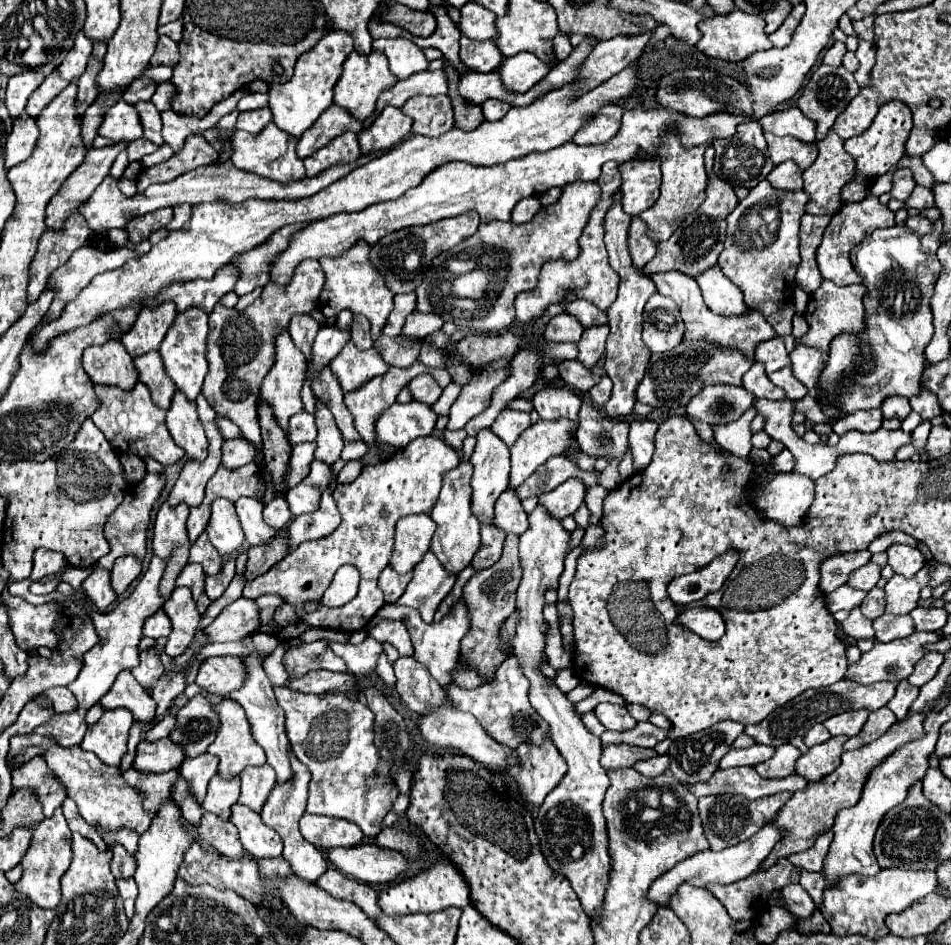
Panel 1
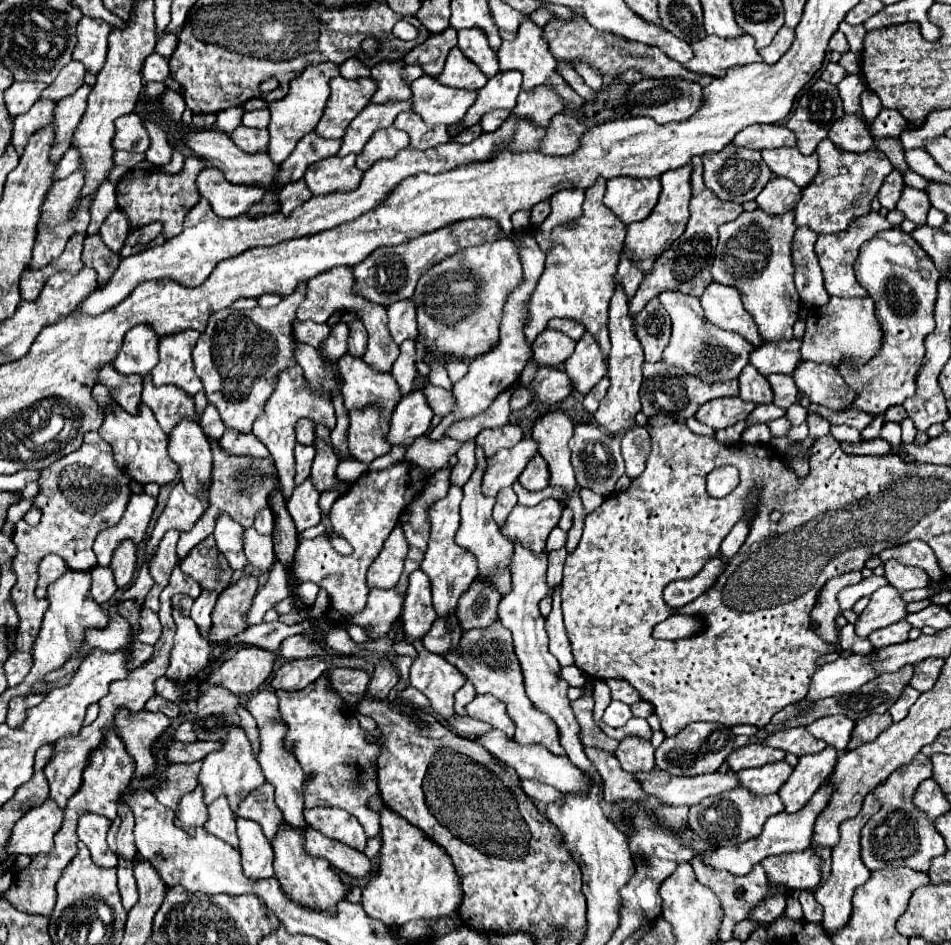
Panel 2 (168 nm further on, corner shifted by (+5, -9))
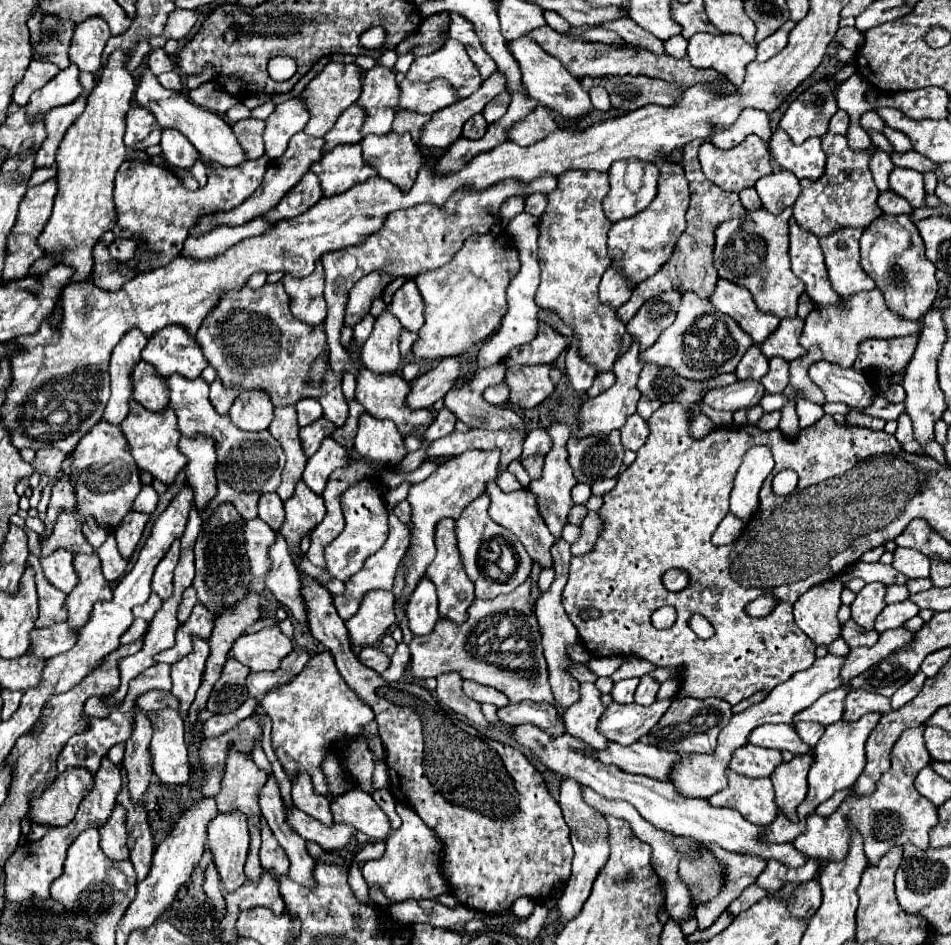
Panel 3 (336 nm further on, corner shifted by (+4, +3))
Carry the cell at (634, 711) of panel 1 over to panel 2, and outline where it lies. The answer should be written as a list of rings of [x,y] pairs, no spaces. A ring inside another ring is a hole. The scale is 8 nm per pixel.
[[[640,701],[631,705],[631,711],[633,716],[646,719],[654,712],[654,709],[652,704],[650,704],[649,702]]]

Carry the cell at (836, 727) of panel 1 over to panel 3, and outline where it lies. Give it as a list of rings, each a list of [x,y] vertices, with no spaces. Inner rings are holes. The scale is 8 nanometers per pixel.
[[[835,688],[829,694],[823,694],[817,702],[813,702],[813,706],[797,712],[793,716],[793,722],[803,722],[803,720],[811,720],[811,722],[821,722],[823,726],[829,726],[837,720],[843,718],[843,698],[845,698],[847,690],[845,688]]]

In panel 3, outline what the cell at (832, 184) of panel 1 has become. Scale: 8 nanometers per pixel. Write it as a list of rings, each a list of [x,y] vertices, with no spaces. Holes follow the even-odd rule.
[[[829,132],[823,138],[823,150],[827,152],[825,174],[817,182],[801,180],[801,194],[793,204],[793,216],[797,224],[817,238],[829,236],[831,232],[845,226],[867,228],[875,218],[883,214],[877,206],[879,190],[869,170],[869,154],[873,148],[867,148],[865,152],[851,152],[845,136]]]

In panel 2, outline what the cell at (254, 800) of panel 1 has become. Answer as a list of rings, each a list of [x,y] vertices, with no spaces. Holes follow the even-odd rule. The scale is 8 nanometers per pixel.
[[[262,784],[260,788],[252,790],[238,806],[238,816],[254,820],[262,826],[262,832],[268,840],[274,838],[276,834],[276,826],[280,826],[282,822],[282,814],[274,804],[274,790],[272,784]]]

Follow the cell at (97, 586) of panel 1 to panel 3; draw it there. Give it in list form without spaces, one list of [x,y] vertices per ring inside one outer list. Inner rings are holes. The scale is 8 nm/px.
[[[113,530],[109,532],[109,538],[101,544],[101,548],[97,548],[97,554],[99,554],[99,558],[101,558],[103,574],[105,574],[105,578],[107,578],[109,582],[115,582],[115,580],[119,580],[119,578],[125,574],[129,560],[119,554]]]

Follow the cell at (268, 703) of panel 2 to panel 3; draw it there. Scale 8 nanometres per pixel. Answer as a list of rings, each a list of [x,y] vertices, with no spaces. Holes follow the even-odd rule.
[[[299,774],[293,782],[293,804],[303,810],[305,814],[321,820],[325,826],[333,824],[333,814],[331,814],[331,804],[327,796],[319,796],[313,792],[311,778],[309,774]]]

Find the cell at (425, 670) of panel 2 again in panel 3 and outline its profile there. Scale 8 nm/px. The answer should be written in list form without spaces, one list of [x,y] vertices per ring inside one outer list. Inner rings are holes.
[[[441,674],[441,678],[437,678],[437,698],[449,706],[451,710],[455,710],[457,714],[467,716],[471,722],[485,726],[485,728],[493,728],[491,722],[487,722],[487,718],[481,712],[481,704],[467,698],[461,690],[461,682],[463,678],[459,674]]]

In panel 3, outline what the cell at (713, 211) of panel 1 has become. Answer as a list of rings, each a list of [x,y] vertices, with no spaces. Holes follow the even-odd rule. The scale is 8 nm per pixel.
[[[695,138],[693,142],[689,142],[685,146],[685,154],[683,154],[683,168],[685,168],[685,176],[687,176],[689,190],[691,190],[691,202],[689,202],[689,210],[687,210],[687,230],[681,234],[681,238],[677,242],[677,250],[673,252],[673,258],[655,276],[647,278],[639,286],[635,286],[631,298],[621,308],[615,310],[617,318],[625,324],[637,314],[637,310],[643,306],[643,302],[647,302],[649,298],[653,298],[661,292],[669,292],[669,290],[695,292],[699,298],[709,298],[715,290],[715,284],[719,278],[717,270],[713,266],[715,230],[721,222],[743,216],[747,210],[739,202],[739,194],[723,192],[719,186],[713,186],[713,182],[709,182],[705,178],[705,174],[701,172],[701,164],[697,160],[697,150],[703,142],[705,142],[703,138]]]

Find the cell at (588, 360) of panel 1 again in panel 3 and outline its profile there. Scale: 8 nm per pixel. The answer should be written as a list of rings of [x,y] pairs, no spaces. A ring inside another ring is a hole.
[[[571,344],[569,352],[567,352],[567,376],[571,380],[571,386],[575,388],[575,392],[579,394],[587,394],[587,390],[591,388],[591,382],[595,378],[597,370],[593,366],[589,366],[577,352],[577,346]]]

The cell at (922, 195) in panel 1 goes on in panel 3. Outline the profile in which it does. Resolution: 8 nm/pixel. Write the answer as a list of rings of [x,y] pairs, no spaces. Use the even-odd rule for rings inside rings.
[[[895,168],[889,174],[889,188],[899,194],[905,196],[907,202],[913,208],[921,208],[923,206],[923,198],[925,198],[925,190],[923,190],[923,176],[917,170],[909,170],[909,168]]]

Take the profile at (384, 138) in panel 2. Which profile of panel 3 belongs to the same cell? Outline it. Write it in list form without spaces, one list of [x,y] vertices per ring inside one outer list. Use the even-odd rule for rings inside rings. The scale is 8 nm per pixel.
[[[383,134],[383,136],[365,136],[361,140],[363,158],[375,166],[381,178],[393,182],[403,192],[413,186],[417,172],[421,170],[425,158],[417,154],[417,144],[407,136],[399,134]]]

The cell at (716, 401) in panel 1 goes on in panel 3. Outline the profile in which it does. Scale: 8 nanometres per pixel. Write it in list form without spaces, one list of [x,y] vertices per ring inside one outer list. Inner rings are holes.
[[[737,380],[735,384],[723,386],[723,388],[715,388],[709,394],[705,394],[703,402],[711,408],[717,410],[747,410],[751,406],[757,406],[759,400],[763,398],[765,388],[761,386],[761,382],[757,380]]]

